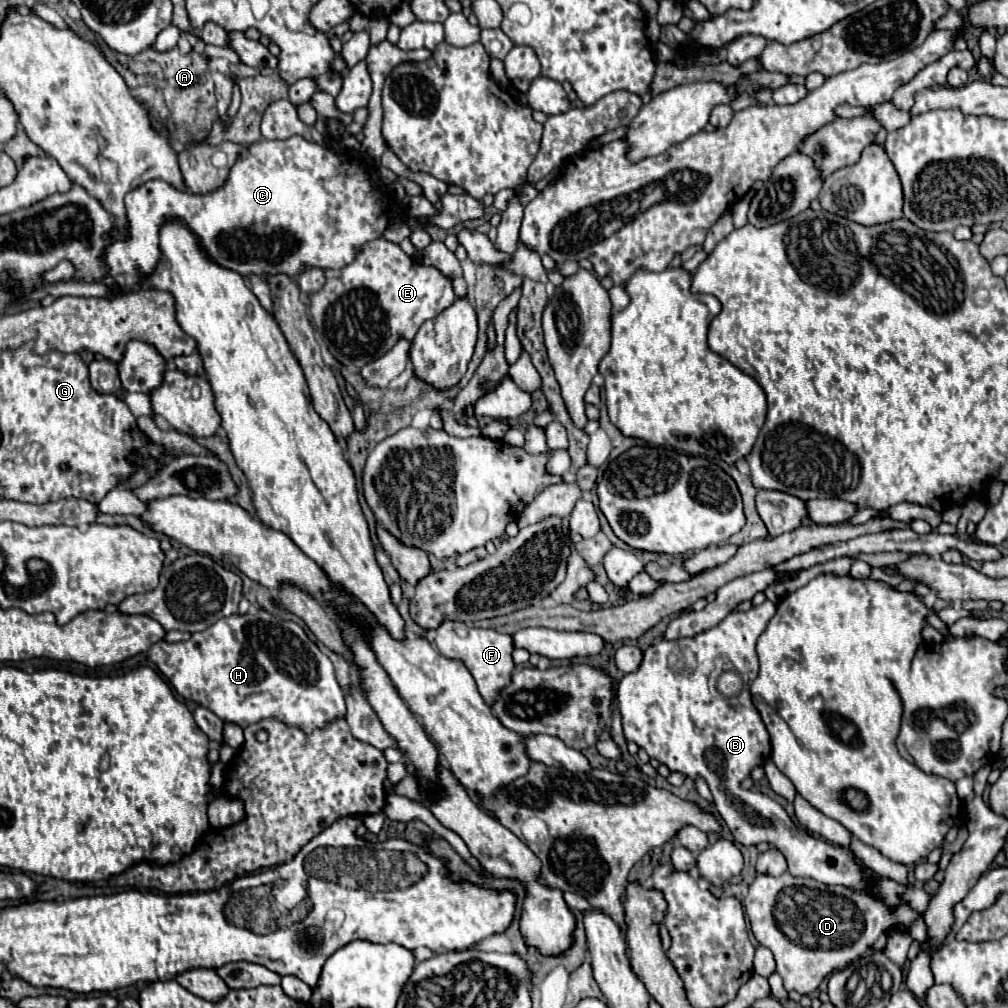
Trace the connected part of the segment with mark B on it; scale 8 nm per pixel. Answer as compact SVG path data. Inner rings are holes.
M764 601L762 605L758 605L750 611L732 611L722 623L718 623L716 627L712 627L700 635L684 637L678 641L664 639L664 641L648 647L644 651L644 661L642 661L640 669L624 675L618 683L616 699L618 699L618 709L622 715L624 739L642 747L652 759L666 765L670 771L680 771L680 773L688 775L690 779L696 779L698 775L704 777L710 785L716 811L720 813L720 817L724 819L726 827L732 831L732 835L738 843L742 843L746 847L758 845L758 843L768 843L786 857L788 871L794 877L810 877L824 885L844 885L844 887L852 889L854 893L872 893L872 895L876 895L878 901L886 903L888 907L898 907L904 903L902 895L908 889L906 885L900 885L888 877L884 879L880 875L874 883L870 883L870 879L864 877L860 865L856 863L852 849L832 845L820 837L810 835L806 829L798 827L790 819L790 815L784 811L784 807L778 805L774 799L764 797L760 793L744 791L740 787L740 781L744 777L748 777L756 765L764 765L770 759L770 737L768 737L764 721L760 719L758 709L752 703L750 683L758 675L756 641L762 635L762 631L766 629L768 621L774 617L774 613L776 613L776 605L772 601ZM724 671L736 671L744 681L744 687L736 697L724 697L716 689L718 677Z

